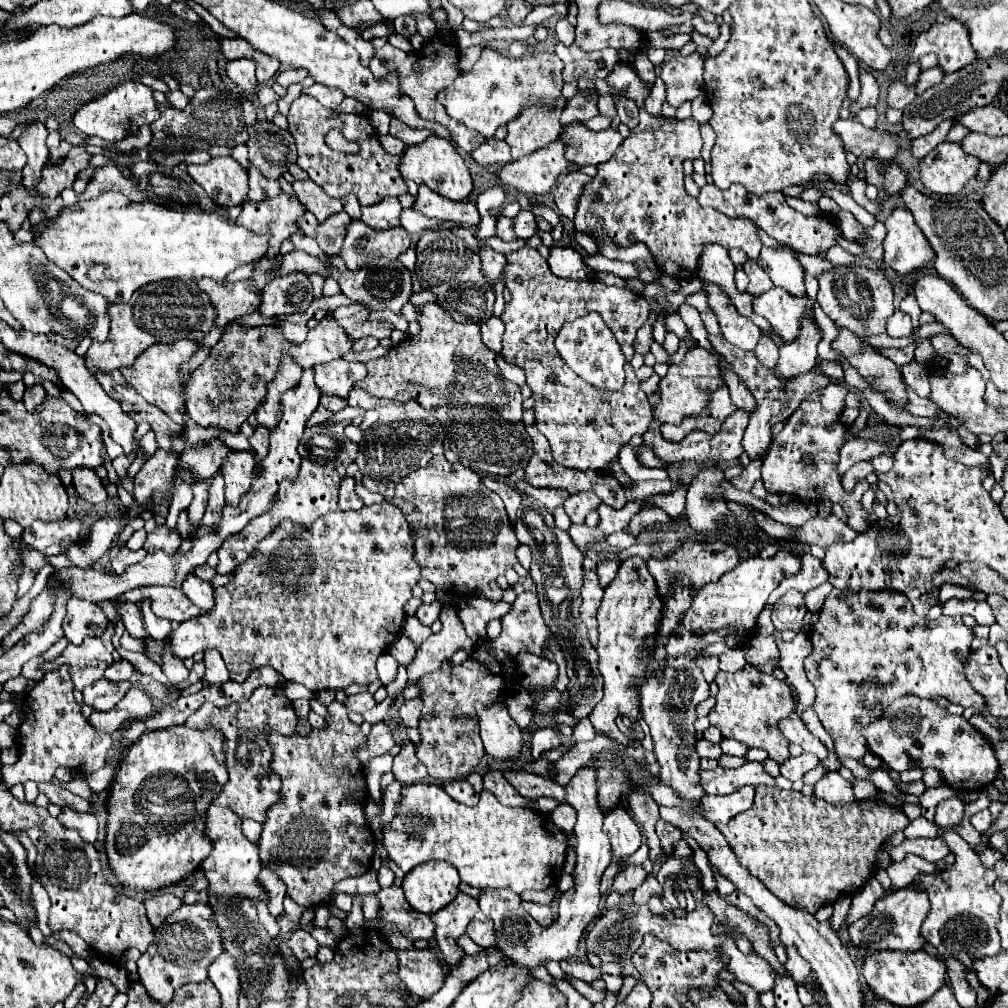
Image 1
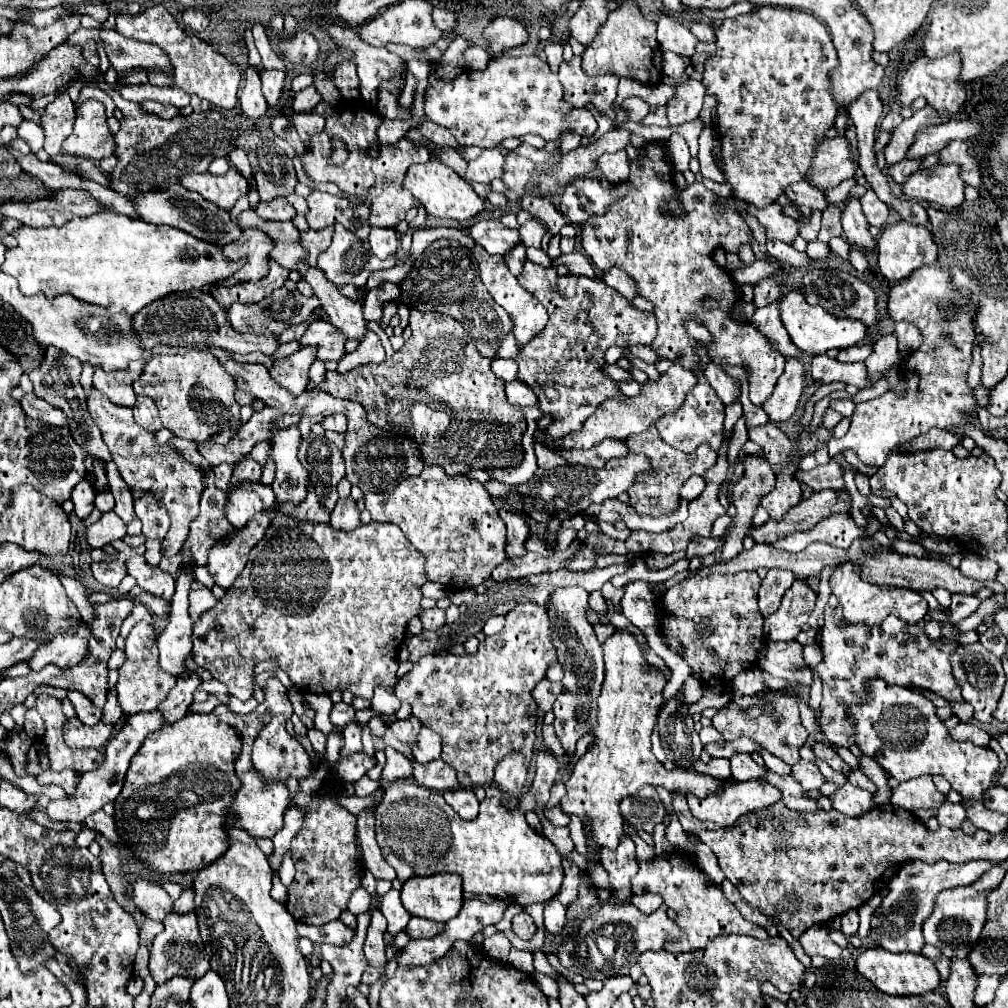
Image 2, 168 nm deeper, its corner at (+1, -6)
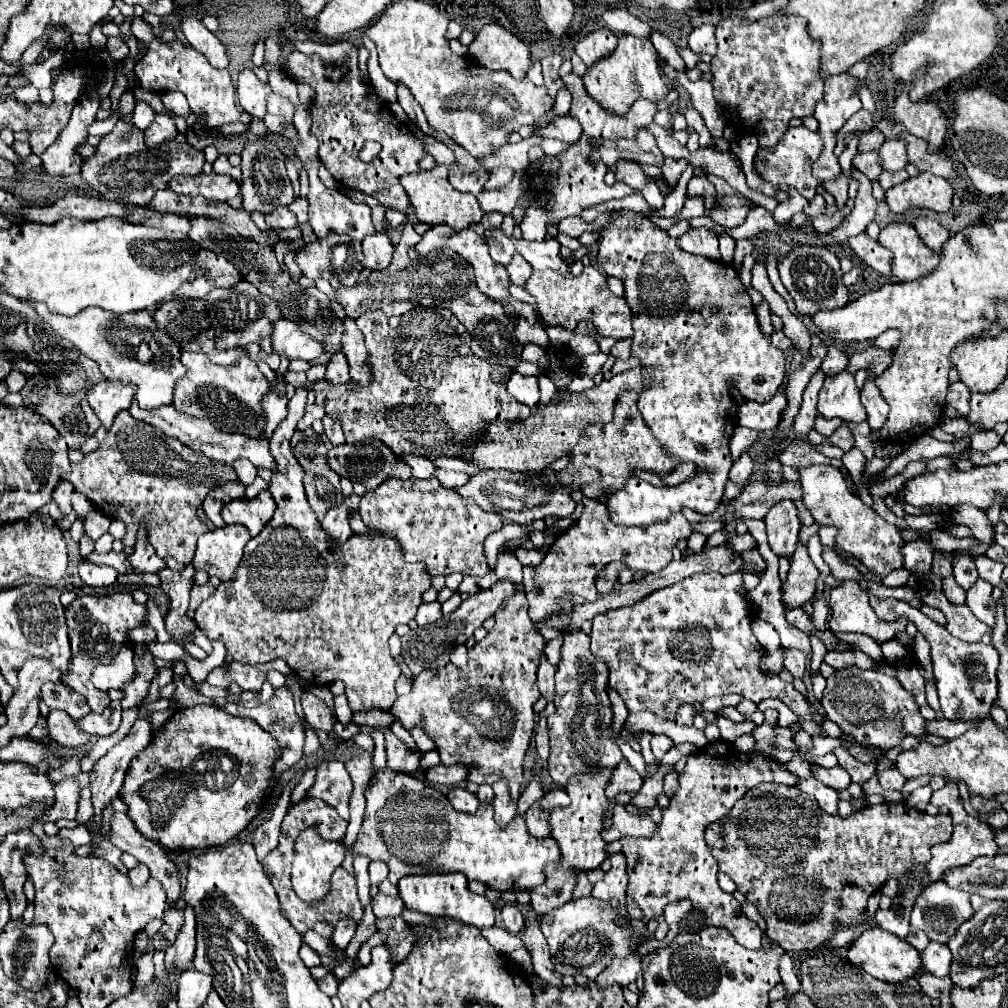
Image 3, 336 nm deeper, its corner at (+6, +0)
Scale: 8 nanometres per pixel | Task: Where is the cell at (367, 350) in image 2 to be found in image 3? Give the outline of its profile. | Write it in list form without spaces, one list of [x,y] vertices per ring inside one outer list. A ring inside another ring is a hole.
[[[338,352],[326,368],[326,379],[332,384],[344,384],[350,380],[349,365],[346,356],[342,352]]]

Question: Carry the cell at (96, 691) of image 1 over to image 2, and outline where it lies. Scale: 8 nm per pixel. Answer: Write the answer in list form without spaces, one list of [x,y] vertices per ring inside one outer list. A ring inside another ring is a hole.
[[[69,690],[69,692],[67,692],[67,698],[71,700],[71,704],[73,704],[73,708],[75,708],[75,714],[77,714],[77,718],[79,718],[83,724],[95,726],[95,724],[99,722],[101,710],[99,710],[89,698],[85,698],[83,694],[79,694],[79,692],[75,692],[75,690]]]

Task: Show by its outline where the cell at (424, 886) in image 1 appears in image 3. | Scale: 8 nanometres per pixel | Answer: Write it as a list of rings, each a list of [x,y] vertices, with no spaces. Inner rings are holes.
[[[454,872],[454,874],[422,874],[422,876],[404,876],[398,882],[400,898],[404,906],[412,912],[422,912],[430,916],[448,916],[454,920],[462,920],[466,924],[472,924],[476,928],[490,928],[496,924],[496,912],[494,906],[478,894],[472,894],[468,890],[466,876]]]

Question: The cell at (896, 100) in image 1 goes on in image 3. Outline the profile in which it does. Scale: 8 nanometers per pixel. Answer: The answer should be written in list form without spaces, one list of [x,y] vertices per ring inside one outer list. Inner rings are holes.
[[[872,126],[866,132],[860,132],[860,142],[858,142],[858,152],[868,152],[868,150],[878,150],[880,144],[886,140],[886,136]]]

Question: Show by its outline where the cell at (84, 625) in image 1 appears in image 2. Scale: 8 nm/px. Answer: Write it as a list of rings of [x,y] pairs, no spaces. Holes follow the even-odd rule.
[[[81,624],[77,634],[73,634],[73,636],[65,634],[65,636],[55,638],[55,642],[49,642],[47,646],[39,646],[27,664],[33,672],[45,668],[47,664],[53,664],[61,670],[71,668],[71,666],[79,664],[86,655],[88,639],[87,626]]]

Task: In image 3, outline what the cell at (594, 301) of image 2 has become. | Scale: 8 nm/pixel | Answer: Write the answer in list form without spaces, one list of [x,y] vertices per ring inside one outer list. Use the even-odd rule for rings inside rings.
[[[588,266],[580,276],[562,276],[554,270],[538,272],[526,280],[524,290],[536,298],[536,308],[540,316],[550,326],[566,328],[574,334],[580,322],[588,322],[598,336],[614,336],[614,338],[632,338],[632,310],[624,297],[615,296],[606,286],[606,276],[602,276],[596,268]]]

